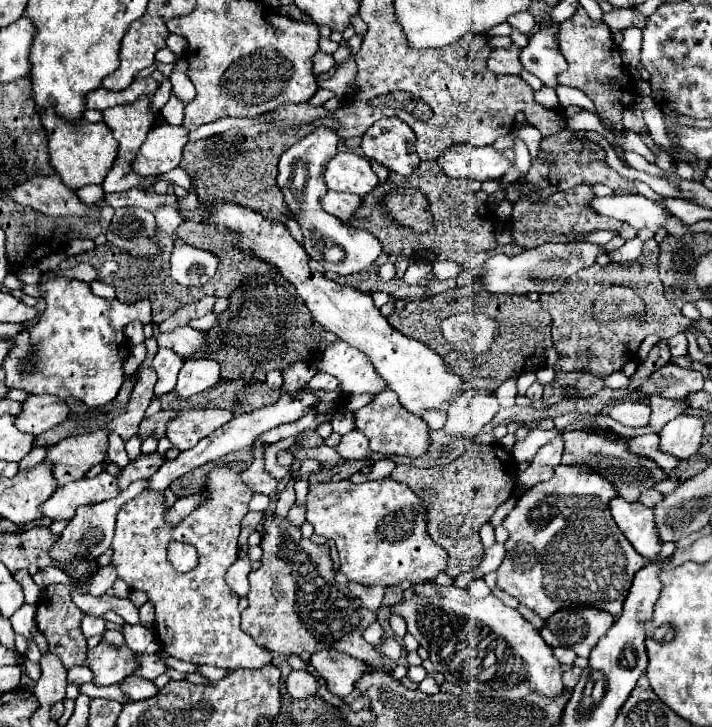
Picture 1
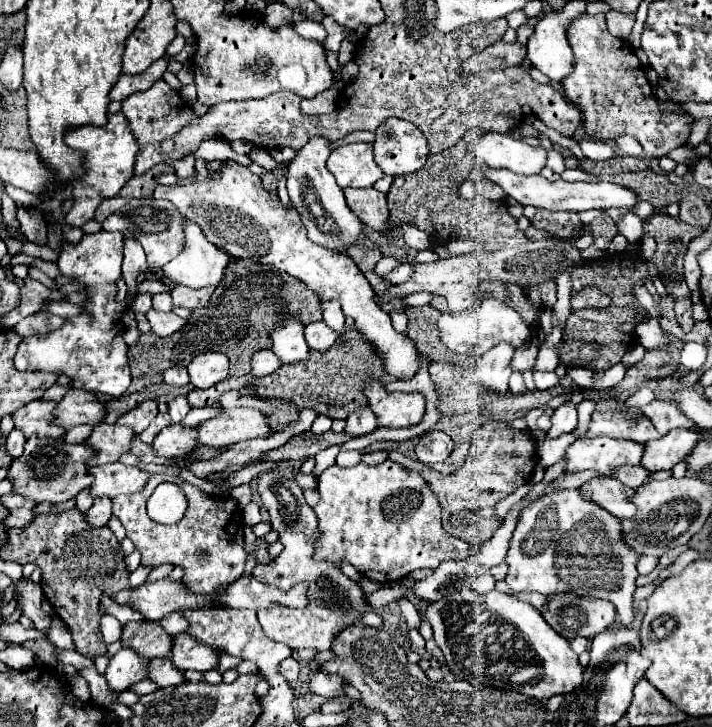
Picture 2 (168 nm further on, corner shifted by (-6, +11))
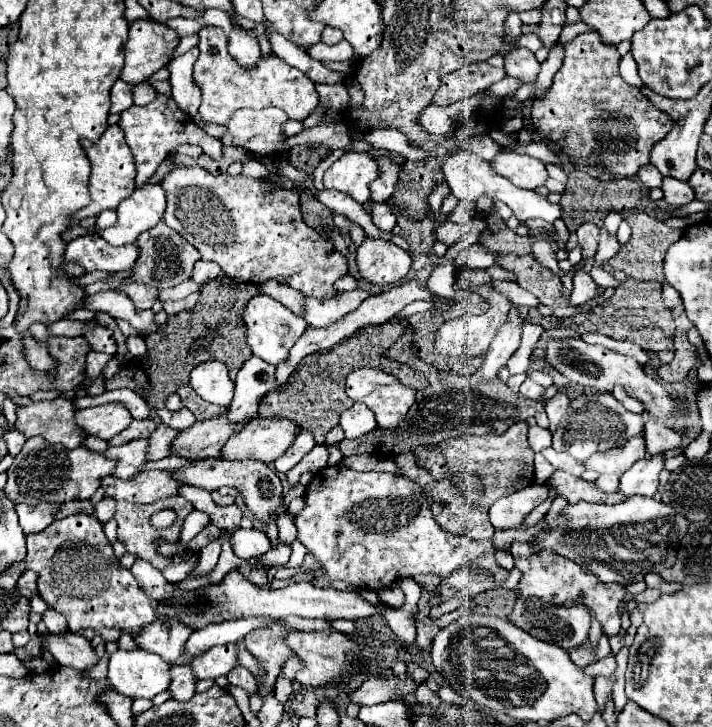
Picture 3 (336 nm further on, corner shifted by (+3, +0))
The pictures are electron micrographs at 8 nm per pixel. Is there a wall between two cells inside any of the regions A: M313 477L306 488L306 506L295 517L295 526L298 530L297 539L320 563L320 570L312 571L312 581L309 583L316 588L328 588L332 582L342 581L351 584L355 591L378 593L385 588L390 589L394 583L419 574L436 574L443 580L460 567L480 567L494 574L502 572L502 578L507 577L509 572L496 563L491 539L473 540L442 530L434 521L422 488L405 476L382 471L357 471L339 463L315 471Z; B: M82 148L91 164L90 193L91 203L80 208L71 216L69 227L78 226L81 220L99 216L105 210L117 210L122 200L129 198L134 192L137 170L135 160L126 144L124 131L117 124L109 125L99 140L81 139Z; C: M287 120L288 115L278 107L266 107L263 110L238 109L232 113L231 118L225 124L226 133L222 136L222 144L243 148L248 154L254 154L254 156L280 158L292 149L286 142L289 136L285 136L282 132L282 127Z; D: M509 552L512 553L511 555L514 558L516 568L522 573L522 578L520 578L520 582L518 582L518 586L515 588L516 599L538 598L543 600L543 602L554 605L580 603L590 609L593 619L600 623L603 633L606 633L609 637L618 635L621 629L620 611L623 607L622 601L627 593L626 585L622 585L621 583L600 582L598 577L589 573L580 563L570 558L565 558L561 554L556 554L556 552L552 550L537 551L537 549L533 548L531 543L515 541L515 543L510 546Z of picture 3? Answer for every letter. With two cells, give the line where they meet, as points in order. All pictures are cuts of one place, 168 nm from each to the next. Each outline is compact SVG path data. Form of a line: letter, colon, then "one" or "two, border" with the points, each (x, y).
A: one
B: one
C: one
D: one

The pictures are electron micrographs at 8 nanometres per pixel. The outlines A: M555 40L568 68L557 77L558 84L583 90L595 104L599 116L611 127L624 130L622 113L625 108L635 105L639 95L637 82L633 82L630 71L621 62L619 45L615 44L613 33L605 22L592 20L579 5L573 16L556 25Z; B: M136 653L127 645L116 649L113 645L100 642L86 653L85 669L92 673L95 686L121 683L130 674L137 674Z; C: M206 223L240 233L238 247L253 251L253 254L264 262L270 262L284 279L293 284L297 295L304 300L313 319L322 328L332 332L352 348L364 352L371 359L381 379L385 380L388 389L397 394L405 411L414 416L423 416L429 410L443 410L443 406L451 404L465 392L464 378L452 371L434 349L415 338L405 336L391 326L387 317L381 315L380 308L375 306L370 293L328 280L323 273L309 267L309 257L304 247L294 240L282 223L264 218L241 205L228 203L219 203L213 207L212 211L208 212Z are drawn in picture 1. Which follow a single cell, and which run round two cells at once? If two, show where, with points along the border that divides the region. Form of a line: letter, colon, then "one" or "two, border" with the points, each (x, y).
A: one
B: one
C: one

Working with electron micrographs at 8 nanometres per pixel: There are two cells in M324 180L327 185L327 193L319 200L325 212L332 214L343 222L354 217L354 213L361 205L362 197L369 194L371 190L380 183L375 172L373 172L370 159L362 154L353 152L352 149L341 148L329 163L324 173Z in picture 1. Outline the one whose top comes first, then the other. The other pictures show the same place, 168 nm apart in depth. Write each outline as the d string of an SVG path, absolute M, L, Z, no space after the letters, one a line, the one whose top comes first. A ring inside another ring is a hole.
M341 148L329 163L324 173L324 180L329 190L336 192L351 193L364 197L380 183L375 172L373 172L370 159L362 154L353 152L352 149Z
M327 189L327 193L319 200L325 212L332 214L343 222L354 217L354 213L361 205L362 197L351 193L336 192Z

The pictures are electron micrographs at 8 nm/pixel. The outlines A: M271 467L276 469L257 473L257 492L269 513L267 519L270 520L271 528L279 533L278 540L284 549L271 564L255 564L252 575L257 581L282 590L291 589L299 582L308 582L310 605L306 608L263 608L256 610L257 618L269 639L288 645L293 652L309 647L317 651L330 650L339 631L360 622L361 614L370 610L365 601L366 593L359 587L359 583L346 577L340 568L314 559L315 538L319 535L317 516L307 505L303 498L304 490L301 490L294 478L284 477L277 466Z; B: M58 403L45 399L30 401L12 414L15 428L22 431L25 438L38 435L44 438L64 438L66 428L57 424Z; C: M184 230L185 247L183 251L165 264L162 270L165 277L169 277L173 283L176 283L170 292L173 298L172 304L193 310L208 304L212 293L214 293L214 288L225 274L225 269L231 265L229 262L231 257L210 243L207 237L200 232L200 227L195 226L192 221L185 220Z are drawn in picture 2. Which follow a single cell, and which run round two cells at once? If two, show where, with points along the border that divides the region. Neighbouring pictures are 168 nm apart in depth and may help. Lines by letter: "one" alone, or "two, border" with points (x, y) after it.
A: one
B: one
C: two, border (176, 284), (185, 284), (192, 288), (210, 285), (213, 288)

